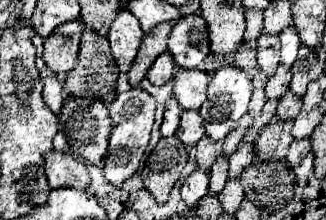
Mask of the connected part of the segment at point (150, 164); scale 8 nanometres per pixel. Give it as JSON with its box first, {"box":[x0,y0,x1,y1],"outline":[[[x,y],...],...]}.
{"box":[141,136,189,204],"outline":[[[177,136],[161,138],[153,152],[147,156],[141,180],[159,204],[167,202],[169,192],[175,186],[187,160],[189,160],[187,148]]]}

